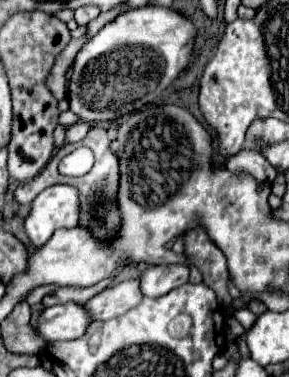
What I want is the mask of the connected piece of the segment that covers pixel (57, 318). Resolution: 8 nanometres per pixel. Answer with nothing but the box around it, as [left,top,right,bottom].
[34,304,90,342]

